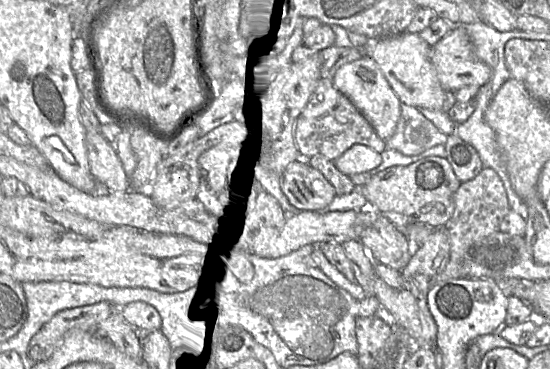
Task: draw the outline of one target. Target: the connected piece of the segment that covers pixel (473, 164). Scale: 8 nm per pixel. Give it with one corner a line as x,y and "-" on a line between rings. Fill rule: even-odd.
456,133
448,135
444,147
446,159
461,183
473,179
484,168
476,149
464,142

